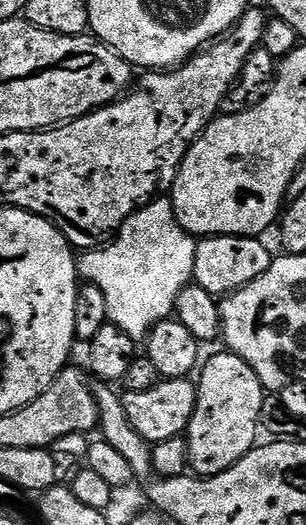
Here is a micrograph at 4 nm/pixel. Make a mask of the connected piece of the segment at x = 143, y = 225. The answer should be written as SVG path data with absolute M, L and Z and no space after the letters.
M156 198L134 212L111 243L84 251L77 260L79 275L105 294L108 321L143 342L153 326L172 319L181 290L192 283L196 243L177 222L170 199Z

